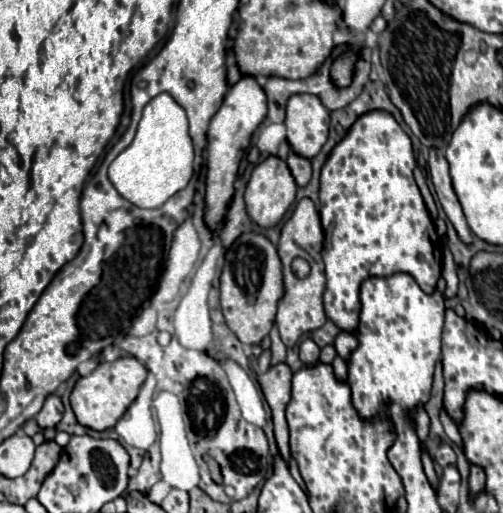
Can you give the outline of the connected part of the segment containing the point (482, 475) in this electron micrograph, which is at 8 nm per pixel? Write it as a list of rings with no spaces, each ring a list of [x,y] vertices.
[[[470,464],[470,478],[468,478],[468,482],[470,482],[472,496],[476,496],[484,488],[484,482],[486,482],[486,472],[482,470],[482,466]]]

